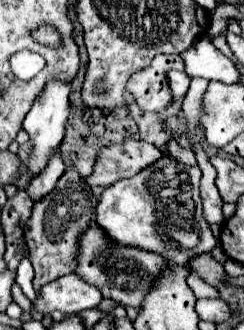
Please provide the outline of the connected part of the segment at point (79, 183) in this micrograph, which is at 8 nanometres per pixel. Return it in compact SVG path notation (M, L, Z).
M66 169L56 187L44 195L44 199L36 201L32 207L32 215L26 223L26 241L30 247L30 261L34 265L34 289L72 273L78 259L78 239L90 227L94 219L98 199L92 195L92 189L86 185L84 177L76 169Z

